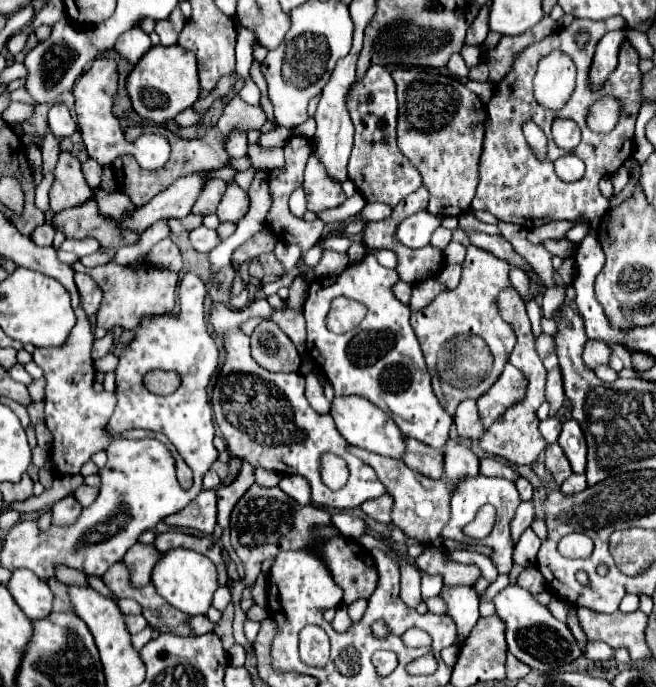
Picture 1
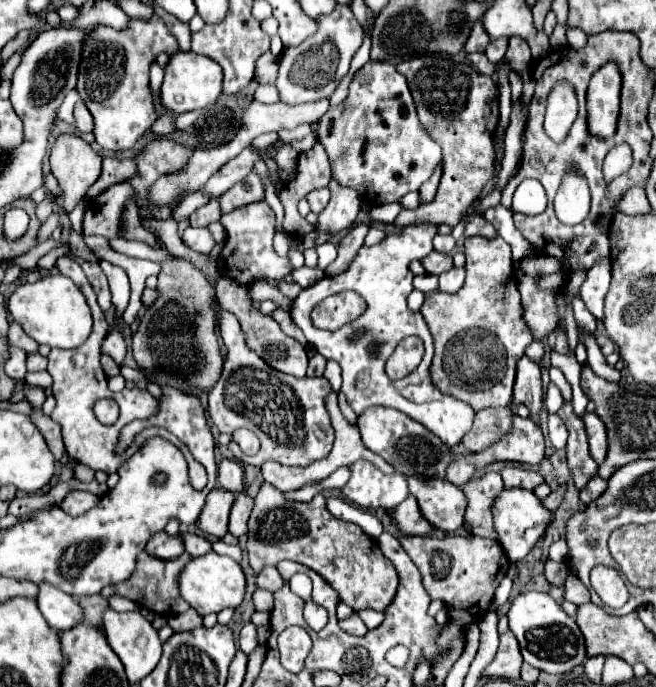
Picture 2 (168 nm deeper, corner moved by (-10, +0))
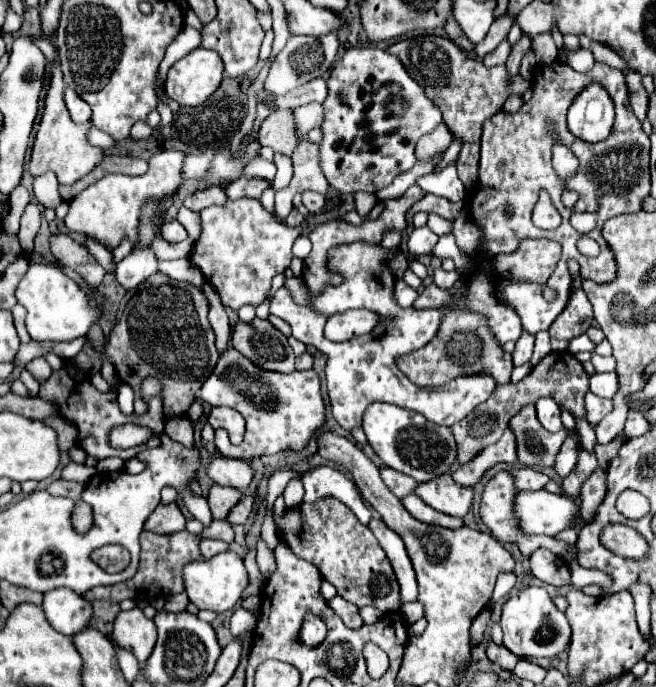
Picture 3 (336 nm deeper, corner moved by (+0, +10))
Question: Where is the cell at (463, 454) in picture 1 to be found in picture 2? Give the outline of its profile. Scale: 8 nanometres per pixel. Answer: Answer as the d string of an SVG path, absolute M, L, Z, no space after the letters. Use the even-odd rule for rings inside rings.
M484 474L482 478L472 478L464 488L468 498L468 510L466 510L466 522L470 524L470 532L474 536L492 538L498 540L498 534L494 530L492 520L492 504L494 498L504 490L504 482L500 474Z

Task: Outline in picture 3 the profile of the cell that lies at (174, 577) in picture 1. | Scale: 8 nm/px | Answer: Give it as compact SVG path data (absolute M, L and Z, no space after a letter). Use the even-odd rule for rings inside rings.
M232 550L216 554L208 560L196 558L188 562L182 570L182 578L184 578L184 588L190 602L196 604L200 610L214 610L214 612L230 610L240 600L244 588L248 586L248 574L242 564L242 558Z

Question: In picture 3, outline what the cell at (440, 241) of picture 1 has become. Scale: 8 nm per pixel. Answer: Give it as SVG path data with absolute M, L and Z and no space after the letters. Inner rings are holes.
M428 226L414 228L414 232L412 232L410 238L408 238L408 250L410 250L414 256L430 254L432 248L436 246L436 242L438 242L438 236L436 236Z

